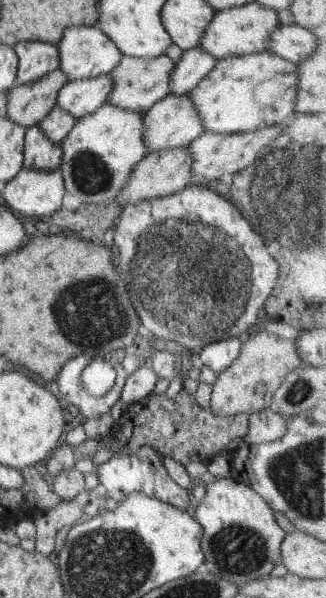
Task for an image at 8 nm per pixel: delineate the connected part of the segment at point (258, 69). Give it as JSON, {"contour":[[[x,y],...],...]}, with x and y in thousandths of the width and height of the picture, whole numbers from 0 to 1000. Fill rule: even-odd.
{"contour":[[[819,84],[669,100],[650,119],[580,152],[629,222],[712,226],[871,204],[905,189],[914,119],[911,107]]]}

